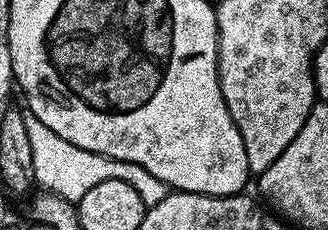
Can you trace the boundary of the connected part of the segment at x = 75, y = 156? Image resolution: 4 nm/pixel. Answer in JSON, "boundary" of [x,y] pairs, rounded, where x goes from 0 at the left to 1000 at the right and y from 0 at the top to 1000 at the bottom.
{"boundary":[[[79,504],[85,548],[85,604],[98,635],[98,722],[104,726],[104,791],[125,822],[171,843],[198,870],[232,878],[280,826],[280,809],[302,791],[329,791],[341,774],[366,774],[366,791],[390,791],[390,809],[415,809],[415,843],[445,887],[448,904],[476,896],[476,878],[500,878],[509,843],[509,809],[476,774],[476,757],[451,757],[427,722],[402,704],[348,696],[320,670],[293,670],[280,652],[244,652],[244,635],[220,635],[220,617],[195,617],[183,583],[146,565],[134,530],[107,504]]]}

